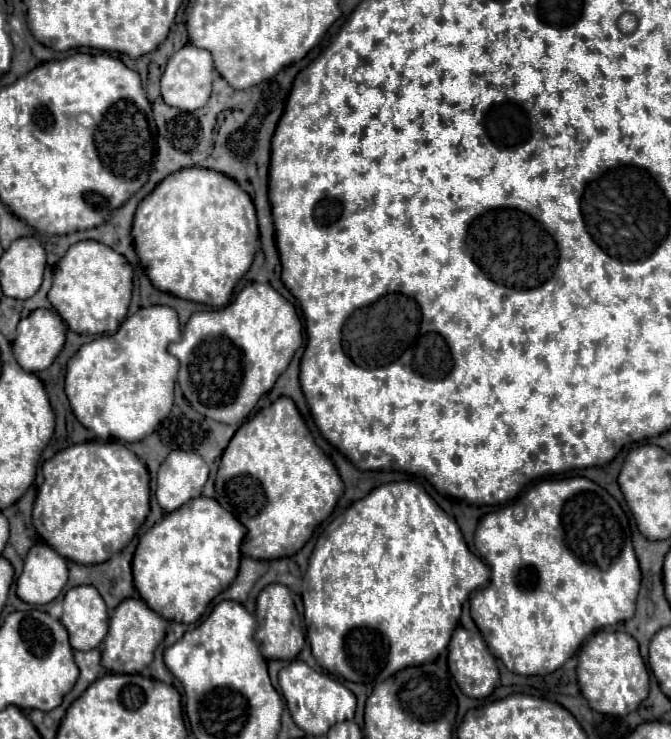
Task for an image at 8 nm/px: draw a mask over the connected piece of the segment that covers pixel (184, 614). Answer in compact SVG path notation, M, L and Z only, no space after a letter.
M197 497L195 501L189 501L183 505L183 509L167 513L145 535L141 535L133 557L133 579L137 591L141 593L143 601L147 601L147 605L151 605L151 609L155 609L155 613L161 617L181 623L195 623L207 611L211 599L237 577L241 561L239 547L245 533L247 529L243 529L243 525L239 525L239 521L235 521L235 517L227 513L227 509L223 509L215 499Z

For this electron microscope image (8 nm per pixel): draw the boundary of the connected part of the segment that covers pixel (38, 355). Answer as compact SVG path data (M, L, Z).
M35 309L17 325L13 353L29 373L47 369L65 343L67 325L53 309Z

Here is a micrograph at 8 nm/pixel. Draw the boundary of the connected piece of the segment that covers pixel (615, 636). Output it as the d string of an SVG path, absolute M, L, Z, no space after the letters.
M597 631L579 651L577 681L591 709L605 715L625 717L639 707L649 693L649 671L639 653L637 641L621 631Z

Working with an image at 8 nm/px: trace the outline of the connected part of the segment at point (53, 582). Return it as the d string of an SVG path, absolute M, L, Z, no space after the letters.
M37 543L25 557L25 569L17 579L17 595L31 605L53 601L67 583L67 561L47 543Z

